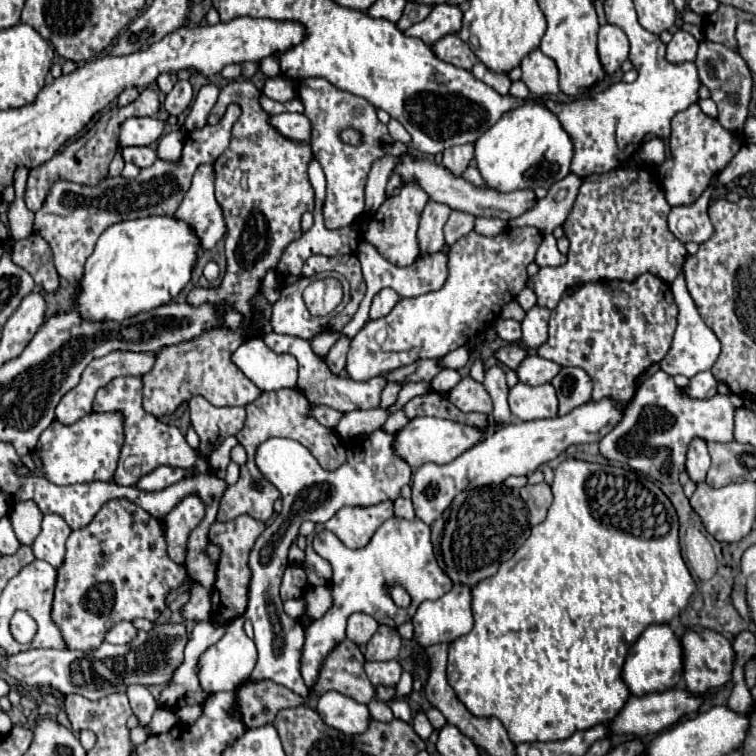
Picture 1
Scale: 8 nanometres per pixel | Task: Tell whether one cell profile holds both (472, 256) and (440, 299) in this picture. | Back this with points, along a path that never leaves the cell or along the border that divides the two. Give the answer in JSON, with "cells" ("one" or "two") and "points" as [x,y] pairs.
{"cells":"one","points":[[458,276]]}

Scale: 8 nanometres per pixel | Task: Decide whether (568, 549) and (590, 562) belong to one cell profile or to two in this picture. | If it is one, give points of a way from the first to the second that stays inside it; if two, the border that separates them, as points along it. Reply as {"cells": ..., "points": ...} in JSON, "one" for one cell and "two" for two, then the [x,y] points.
{"cells":"one","points":[[583,550]]}

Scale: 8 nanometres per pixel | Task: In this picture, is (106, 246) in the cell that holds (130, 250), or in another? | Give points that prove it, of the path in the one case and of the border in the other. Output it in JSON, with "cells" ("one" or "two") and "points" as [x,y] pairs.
{"cells":"one","points":[[118,244]]}

